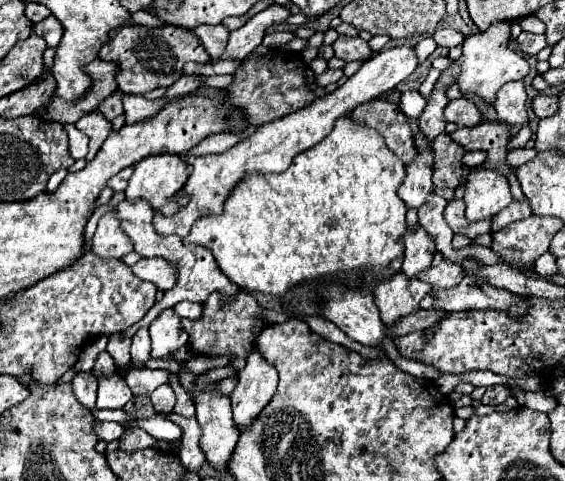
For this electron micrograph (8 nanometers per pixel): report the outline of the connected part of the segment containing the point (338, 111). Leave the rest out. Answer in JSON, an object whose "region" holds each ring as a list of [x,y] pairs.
{"region":[[[402,43],[396,47],[390,47],[386,51],[380,51],[374,59],[366,61],[356,75],[352,75],[342,87],[338,87],[334,93],[328,93],[320,99],[316,99],[312,105],[298,109],[278,121],[260,125],[254,135],[244,139],[242,143],[234,145],[232,149],[220,153],[220,155],[204,155],[204,157],[194,157],[194,155],[184,155],[184,161],[192,165],[190,179],[184,187],[184,193],[190,195],[188,207],[176,211],[174,215],[154,215],[154,229],[156,233],[180,233],[180,237],[186,237],[190,233],[190,227],[196,219],[212,213],[222,213],[222,203],[226,201],[228,193],[232,187],[242,179],[244,173],[256,171],[256,173],[282,173],[286,167],[290,167],[292,159],[320,143],[334,127],[338,117],[350,115],[358,105],[370,101],[372,97],[386,93],[398,83],[402,83],[418,65],[416,57],[416,45],[414,43]]]}

